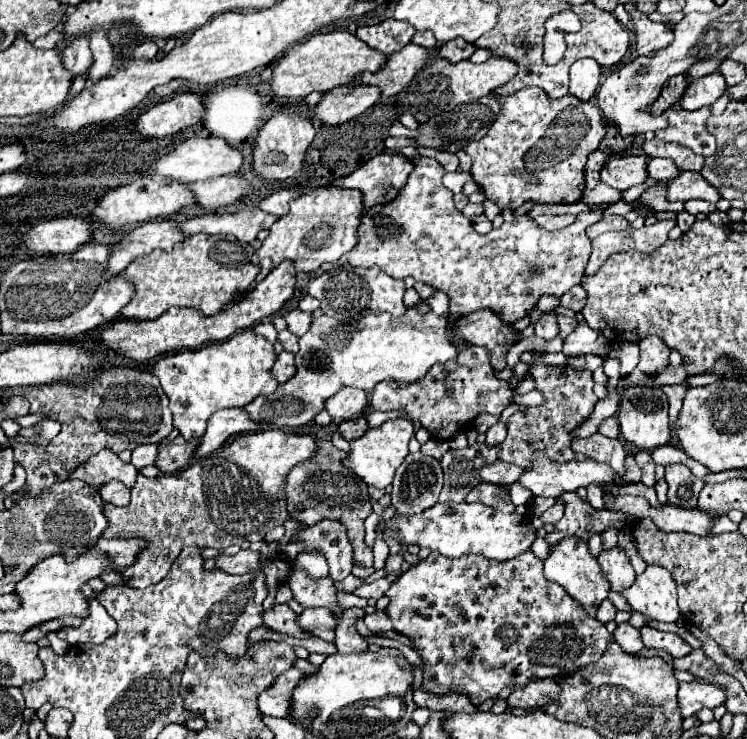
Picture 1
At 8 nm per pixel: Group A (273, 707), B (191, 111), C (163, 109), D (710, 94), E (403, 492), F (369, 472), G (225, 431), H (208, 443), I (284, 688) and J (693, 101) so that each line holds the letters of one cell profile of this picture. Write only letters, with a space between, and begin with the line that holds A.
A I
B C
D J
E
F
G H

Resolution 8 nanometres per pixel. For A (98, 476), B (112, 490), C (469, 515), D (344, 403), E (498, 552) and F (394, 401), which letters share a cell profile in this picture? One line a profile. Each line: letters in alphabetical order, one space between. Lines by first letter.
A
B
C E
D
F

